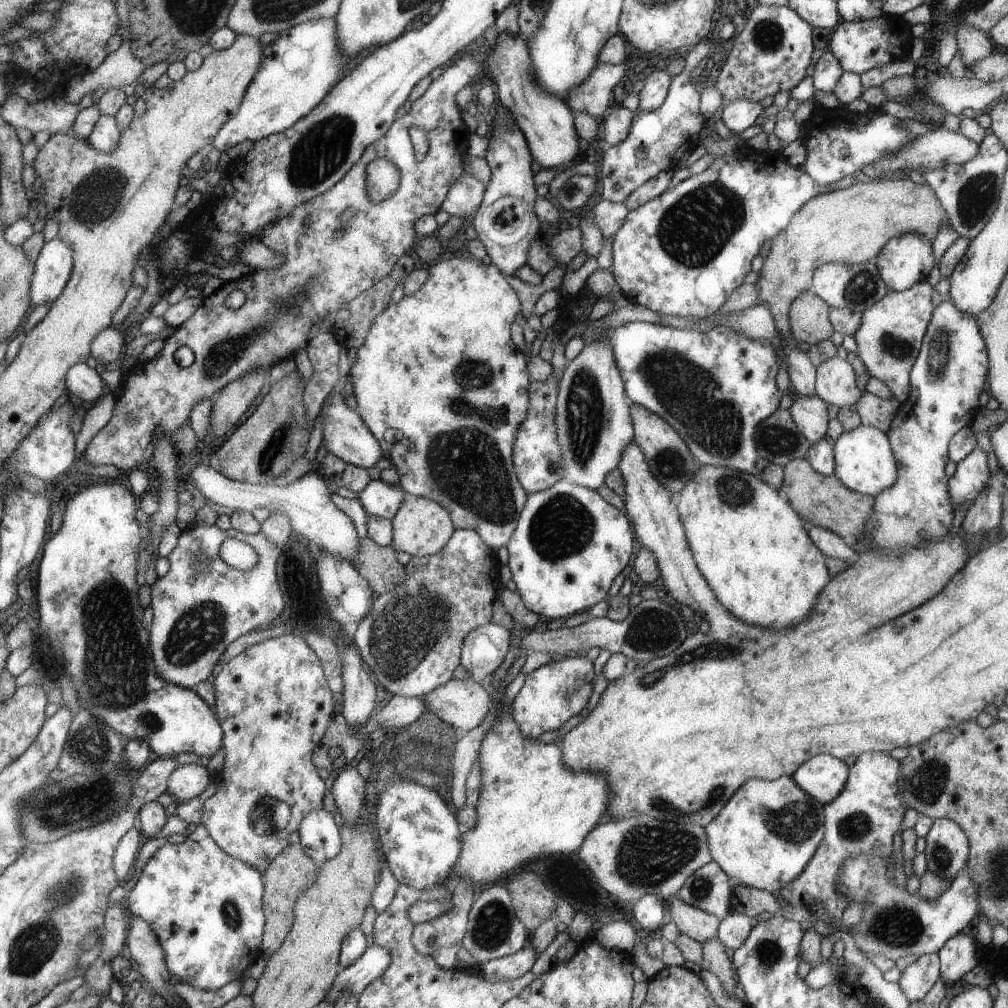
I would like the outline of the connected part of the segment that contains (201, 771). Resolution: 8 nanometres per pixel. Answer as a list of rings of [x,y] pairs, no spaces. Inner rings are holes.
[[[199,761],[194,764],[179,765],[166,782],[166,794],[171,795],[175,802],[184,803],[196,798],[208,786],[208,770]]]

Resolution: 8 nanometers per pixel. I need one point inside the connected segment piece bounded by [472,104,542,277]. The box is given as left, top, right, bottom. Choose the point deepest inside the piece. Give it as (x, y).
(506, 222)

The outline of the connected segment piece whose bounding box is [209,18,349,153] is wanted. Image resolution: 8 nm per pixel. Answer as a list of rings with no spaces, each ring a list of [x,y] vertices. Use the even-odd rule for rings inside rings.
[[[316,18],[316,20],[294,26],[293,29],[280,33],[274,42],[264,45],[264,51],[261,69],[258,70],[253,83],[246,90],[238,112],[222,126],[221,130],[218,130],[217,137],[210,142],[209,147],[220,150],[220,153],[228,152],[230,148],[245,140],[256,143],[262,138],[290,129],[290,126],[306,117],[314,106],[318,106],[320,102],[324,101],[326,94],[329,94],[330,90],[340,81],[340,74],[344,72],[346,64],[349,63],[348,58],[338,50],[334,18]]]

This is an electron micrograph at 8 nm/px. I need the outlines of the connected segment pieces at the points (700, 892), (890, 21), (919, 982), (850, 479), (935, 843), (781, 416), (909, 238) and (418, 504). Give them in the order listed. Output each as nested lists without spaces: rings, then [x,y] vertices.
[[[711,861],[694,873],[677,893],[686,904],[722,920],[732,911],[733,881],[720,864]]]
[[[883,14],[880,18],[872,20],[856,22],[841,20],[834,29],[834,34],[826,49],[836,56],[844,72],[860,75],[868,70],[885,66],[894,60],[908,57],[912,42],[911,26],[908,22],[904,22],[904,19],[899,16],[892,17]]]
[[[937,953],[924,954],[902,972],[898,983],[910,1003],[918,1002],[930,992],[930,988],[938,982],[940,976],[939,955]]]
[[[860,424],[850,432],[844,431],[834,446],[834,457],[837,463],[834,475],[859,494],[876,497],[898,480],[898,462],[889,435],[876,427]]]
[[[934,819],[934,824],[930,832],[926,834],[926,859],[928,860],[928,871],[941,878],[954,880],[956,874],[961,869],[965,869],[966,862],[969,862],[969,838],[958,826],[950,819]]]
[[[778,410],[756,427],[758,455],[771,465],[785,466],[796,458],[806,458],[810,447],[794,423],[792,412]]]
[[[916,232],[890,238],[876,257],[882,280],[894,291],[910,289],[930,275],[937,260],[933,255],[933,242]]]
[[[408,496],[396,516],[392,519],[394,536],[392,536],[391,548],[396,552],[406,552],[411,557],[426,557],[437,554],[445,549],[450,538],[456,533],[454,522],[449,511],[440,503],[433,502],[425,497]]]

